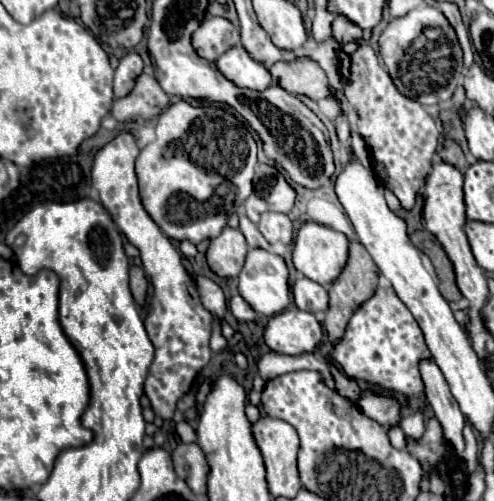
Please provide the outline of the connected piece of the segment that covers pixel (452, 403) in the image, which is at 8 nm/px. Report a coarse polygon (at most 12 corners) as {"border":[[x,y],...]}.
{"border":[[433,358],[419,362],[421,380],[445,440],[465,450],[465,416]]}

